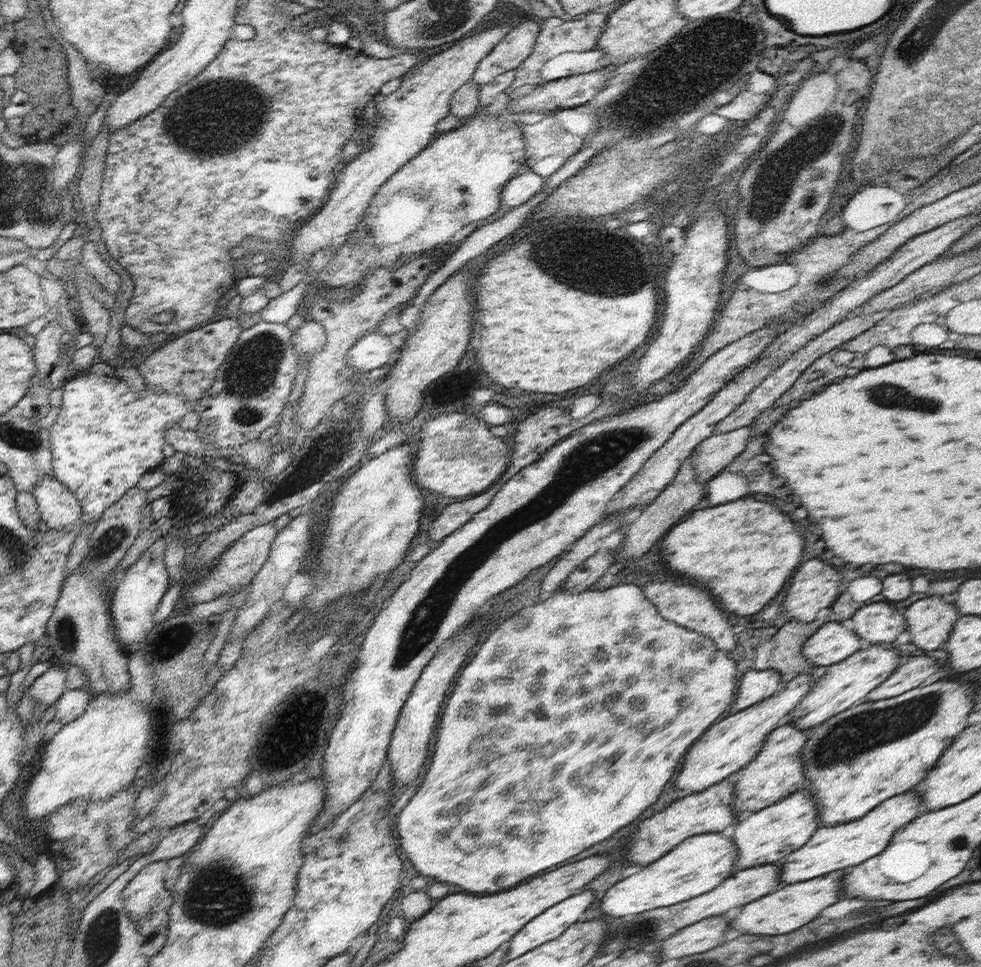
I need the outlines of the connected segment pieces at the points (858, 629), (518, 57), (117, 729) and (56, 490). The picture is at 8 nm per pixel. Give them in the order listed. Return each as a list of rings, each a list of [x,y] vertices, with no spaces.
[[[880,601],[860,607],[852,616],[853,631],[872,644],[894,642],[900,632],[906,630],[906,618],[902,610]]]
[[[533,17],[520,20],[502,40],[487,54],[473,74],[479,88],[496,78],[498,74],[516,69],[532,54],[541,26]]]
[[[131,689],[127,692],[95,694],[81,716],[64,724],[48,743],[46,752],[44,752],[44,760],[42,760],[42,768],[33,777],[32,784],[26,787],[22,810],[31,820],[35,821],[51,816],[53,812],[73,800],[82,798],[108,800],[113,798],[116,792],[125,790],[136,781],[135,774],[143,764],[149,747],[149,738],[150,712],[148,712],[148,706],[143,706],[143,702],[132,693]]]
[[[47,475],[35,486],[33,495],[41,518],[49,528],[57,530],[75,530],[82,520],[82,509],[77,497],[62,485],[54,475]]]

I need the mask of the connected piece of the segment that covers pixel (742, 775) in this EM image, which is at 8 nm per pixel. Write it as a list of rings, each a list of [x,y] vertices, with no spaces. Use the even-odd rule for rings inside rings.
[[[794,723],[780,724],[767,736],[754,760],[733,775],[735,784],[733,809],[741,815],[741,818],[777,803],[794,791],[806,788],[807,780],[801,752],[813,729],[801,729],[795,727]]]

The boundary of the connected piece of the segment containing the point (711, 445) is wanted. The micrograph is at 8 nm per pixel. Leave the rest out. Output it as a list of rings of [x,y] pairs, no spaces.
[[[750,425],[720,435],[712,435],[693,450],[694,471],[698,483],[706,486],[709,480],[724,471],[745,449],[750,436]]]

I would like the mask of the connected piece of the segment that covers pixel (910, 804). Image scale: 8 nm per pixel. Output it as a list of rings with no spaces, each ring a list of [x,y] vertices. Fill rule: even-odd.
[[[906,792],[902,796],[894,796],[890,800],[884,800],[880,806],[873,808],[861,819],[834,826],[820,826],[812,835],[812,838],[794,854],[790,854],[782,866],[782,884],[794,884],[802,880],[810,880],[814,876],[828,874],[832,870],[856,866],[876,854],[880,854],[888,842],[892,840],[892,834],[912,822],[918,816],[920,798],[916,792]]]

